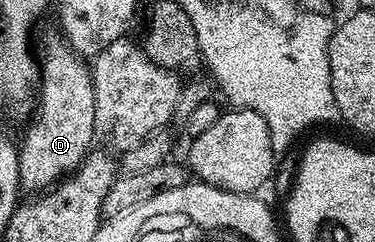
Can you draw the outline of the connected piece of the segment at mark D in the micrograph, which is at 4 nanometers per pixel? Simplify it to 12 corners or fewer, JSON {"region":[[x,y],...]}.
{"region":[[66,40],[45,45],[20,188],[40,193],[95,143],[90,66]]}

